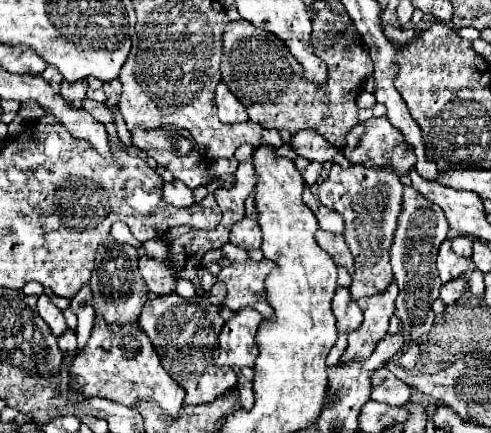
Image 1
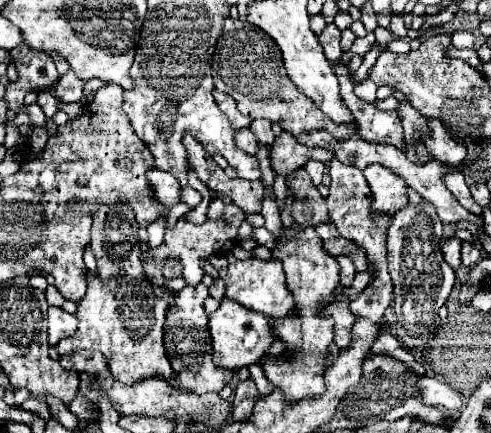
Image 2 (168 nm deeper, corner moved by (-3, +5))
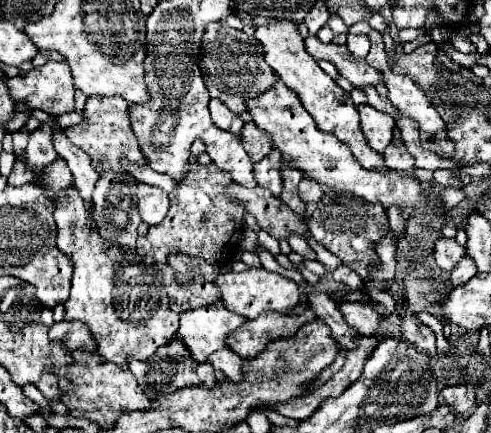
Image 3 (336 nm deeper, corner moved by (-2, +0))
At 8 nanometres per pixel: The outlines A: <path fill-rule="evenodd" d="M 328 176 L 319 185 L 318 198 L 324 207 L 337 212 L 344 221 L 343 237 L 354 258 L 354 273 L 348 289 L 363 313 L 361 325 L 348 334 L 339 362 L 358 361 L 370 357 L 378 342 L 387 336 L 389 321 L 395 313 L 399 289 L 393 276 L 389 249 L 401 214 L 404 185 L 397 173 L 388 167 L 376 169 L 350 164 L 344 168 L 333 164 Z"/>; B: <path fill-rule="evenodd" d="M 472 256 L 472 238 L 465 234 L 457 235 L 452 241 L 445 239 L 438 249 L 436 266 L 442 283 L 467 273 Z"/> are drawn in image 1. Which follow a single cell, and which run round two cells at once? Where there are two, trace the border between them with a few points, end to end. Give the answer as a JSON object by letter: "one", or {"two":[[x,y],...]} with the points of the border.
{"A":{"two":[[393,279],[383,291],[361,297],[356,301]]},"B":{"two":[[452,241],[452,250],[460,256],[469,258]]}}

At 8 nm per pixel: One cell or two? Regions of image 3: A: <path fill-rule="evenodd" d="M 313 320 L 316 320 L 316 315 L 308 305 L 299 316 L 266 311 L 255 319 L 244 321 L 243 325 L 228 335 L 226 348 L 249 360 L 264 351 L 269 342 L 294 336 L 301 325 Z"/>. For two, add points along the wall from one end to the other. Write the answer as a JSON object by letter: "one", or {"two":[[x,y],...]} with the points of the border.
{"A":"one"}

